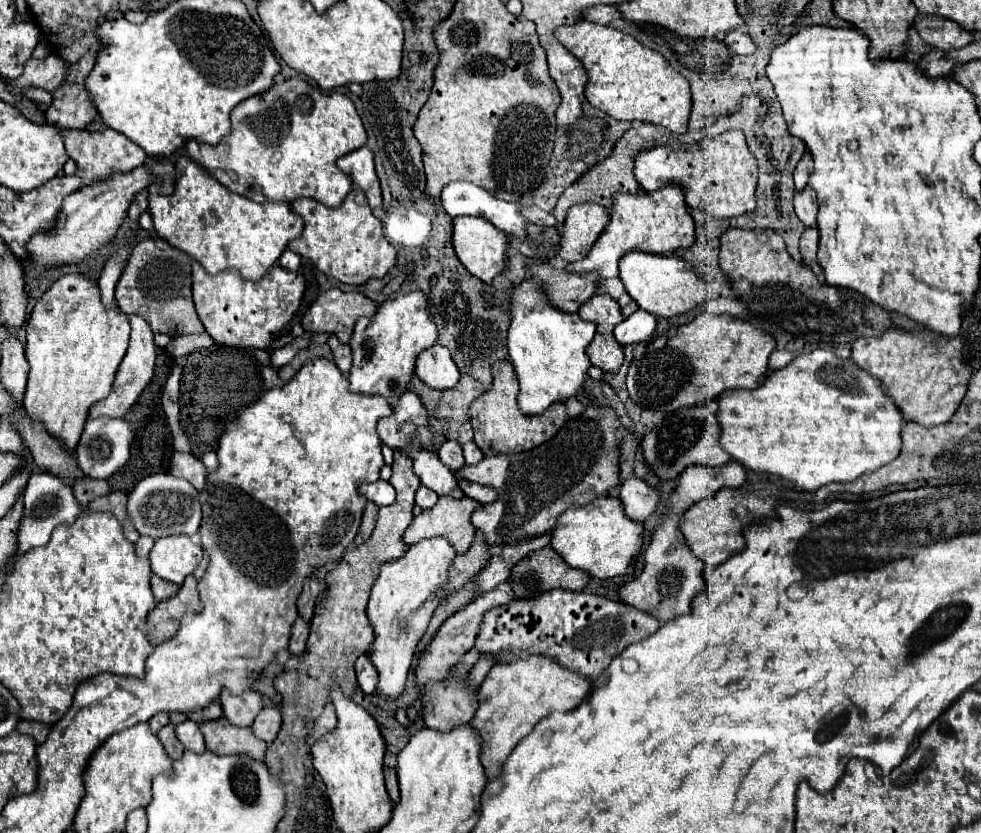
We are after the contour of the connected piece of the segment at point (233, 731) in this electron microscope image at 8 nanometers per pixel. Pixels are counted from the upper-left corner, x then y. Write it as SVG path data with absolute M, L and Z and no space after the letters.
M218 718L212 722L204 722L200 724L200 730L204 734L206 740L206 748L218 756L224 754L244 754L250 756L258 762L264 762L264 754L266 754L266 742L254 738L250 728L240 728L234 726L230 722L226 722L226 718Z

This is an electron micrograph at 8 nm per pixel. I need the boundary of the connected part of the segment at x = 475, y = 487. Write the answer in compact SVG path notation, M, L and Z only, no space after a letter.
M460 478L458 480L458 486L462 488L462 492L470 498L474 498L476 502L482 502L482 504L488 504L488 502L494 502L494 496L496 492L488 486L482 486L482 484L476 484L476 482L470 482L466 478Z

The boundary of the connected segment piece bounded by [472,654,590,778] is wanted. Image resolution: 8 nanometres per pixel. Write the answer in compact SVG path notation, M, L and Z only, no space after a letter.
M532 654L508 664L496 664L480 684L482 702L472 718L472 726L480 732L484 740L482 764L486 776L494 778L514 746L530 734L534 724L552 712L570 712L590 692L590 680L564 668L558 660L542 654Z

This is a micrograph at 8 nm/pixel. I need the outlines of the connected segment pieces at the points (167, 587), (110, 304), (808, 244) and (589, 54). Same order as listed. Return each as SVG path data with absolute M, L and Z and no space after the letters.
M156 574L152 576L150 584L152 584L154 596L156 596L156 600L158 600L158 602L160 602L160 600L166 600L166 598L176 596L176 594L178 594L178 590L180 590L180 586L178 586L178 584L168 582L168 580L162 580L162 578L160 578L160 576L156 576Z
M106 266L106 270L98 278L98 288L100 288L102 302L106 304L106 308L118 308L116 300L114 300L114 286L116 286L120 274L122 272L118 270L118 266Z
M806 228L800 238L800 254L804 258L804 266L808 266L816 276L820 276L822 270L816 262L816 252L818 252L818 230Z
M582 20L578 24L560 26L554 32L560 44L578 56L588 72L588 84L584 90L586 100L616 120L650 122L676 134L686 134L692 110L688 80L678 74L662 54L646 48L634 36L612 26L592 24L594 22Z

